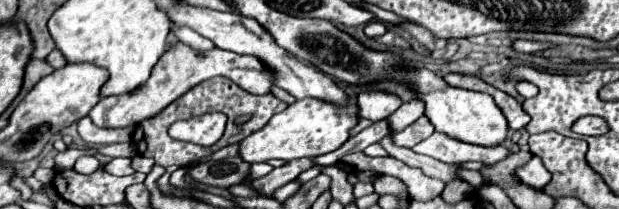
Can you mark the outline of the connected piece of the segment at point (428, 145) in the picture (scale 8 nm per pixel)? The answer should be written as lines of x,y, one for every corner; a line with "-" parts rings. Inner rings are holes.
432,133
428,139
416,144
412,150
415,153
434,157
442,163
458,163
458,165
468,163
468,161
480,161
486,165
494,165
510,155
506,147
480,149
480,145
468,145
452,137
444,137
442,133

